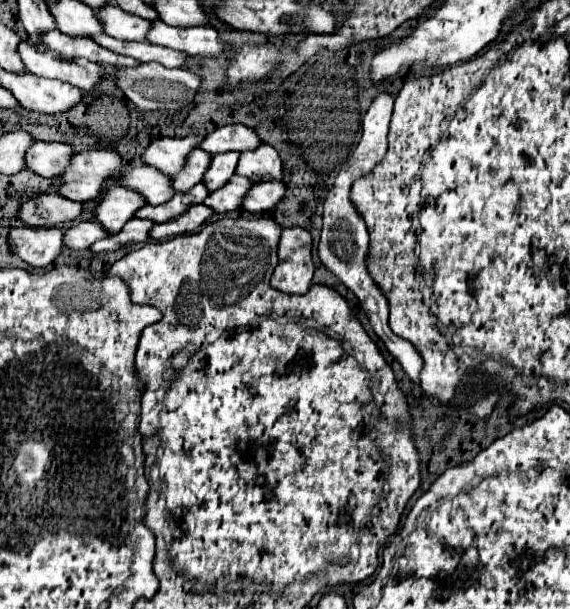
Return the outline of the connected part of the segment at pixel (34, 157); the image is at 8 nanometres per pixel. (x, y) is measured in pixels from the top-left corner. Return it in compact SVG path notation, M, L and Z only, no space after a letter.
M34 142L24 156L24 162L30 172L44 176L44 178L56 178L62 168L66 168L66 158L72 156L72 148L68 144L60 142Z

